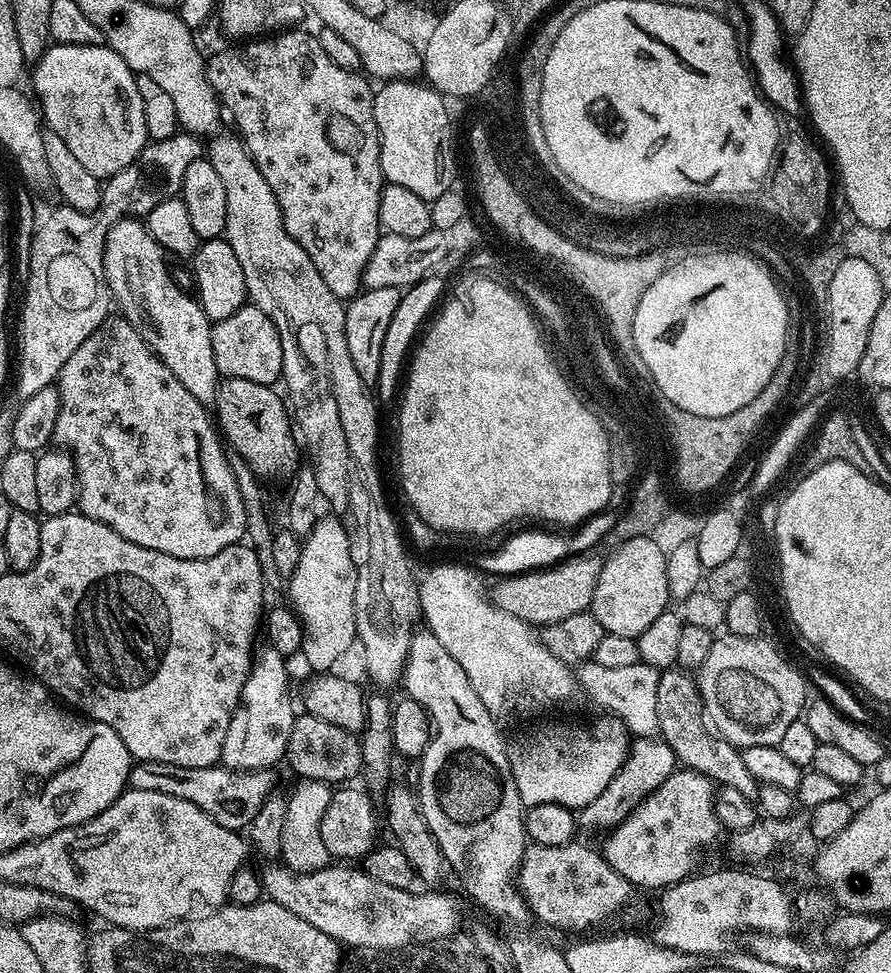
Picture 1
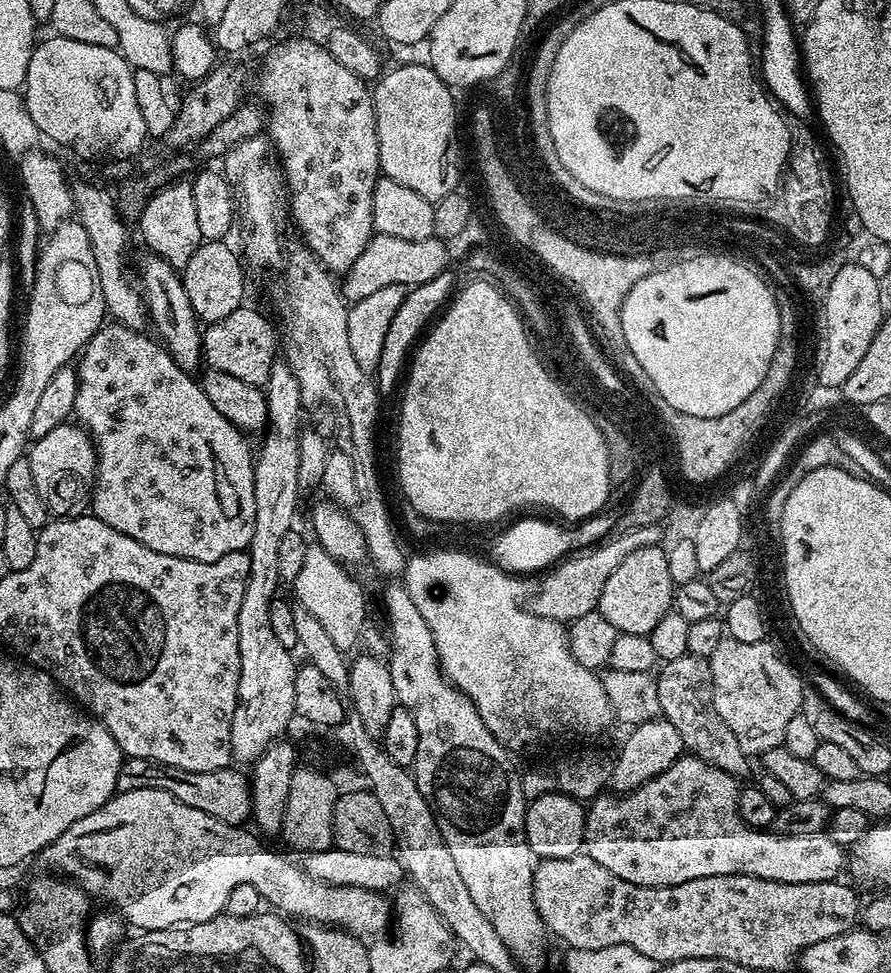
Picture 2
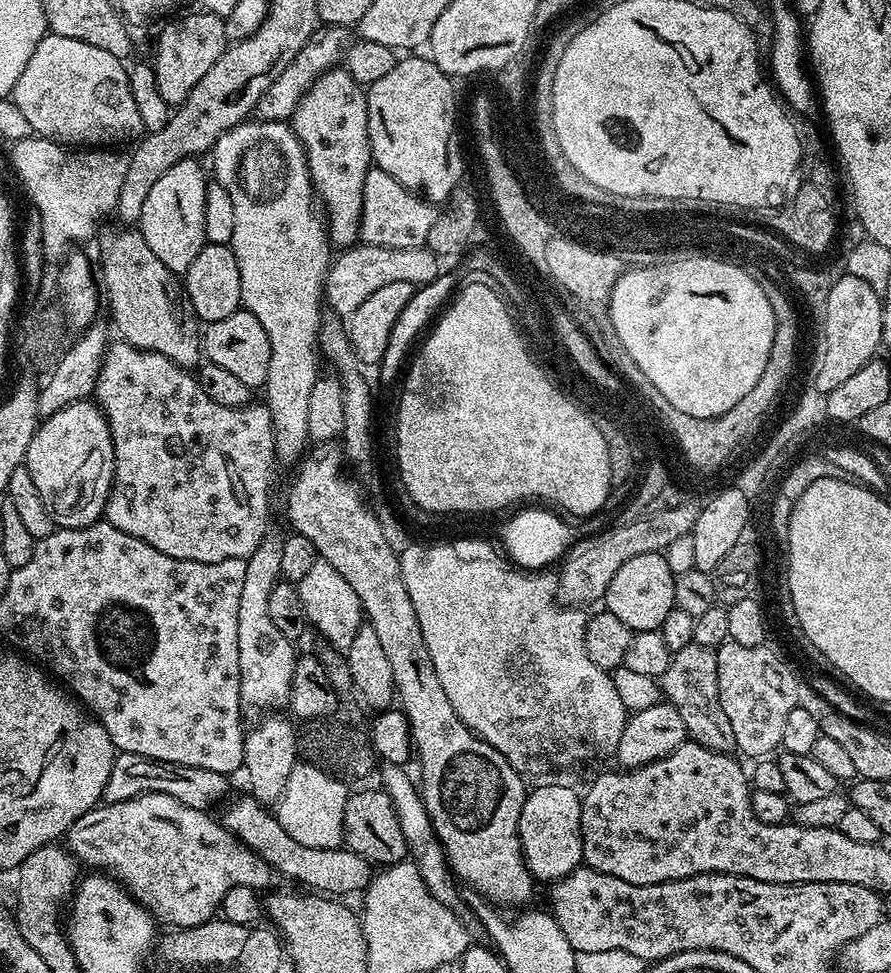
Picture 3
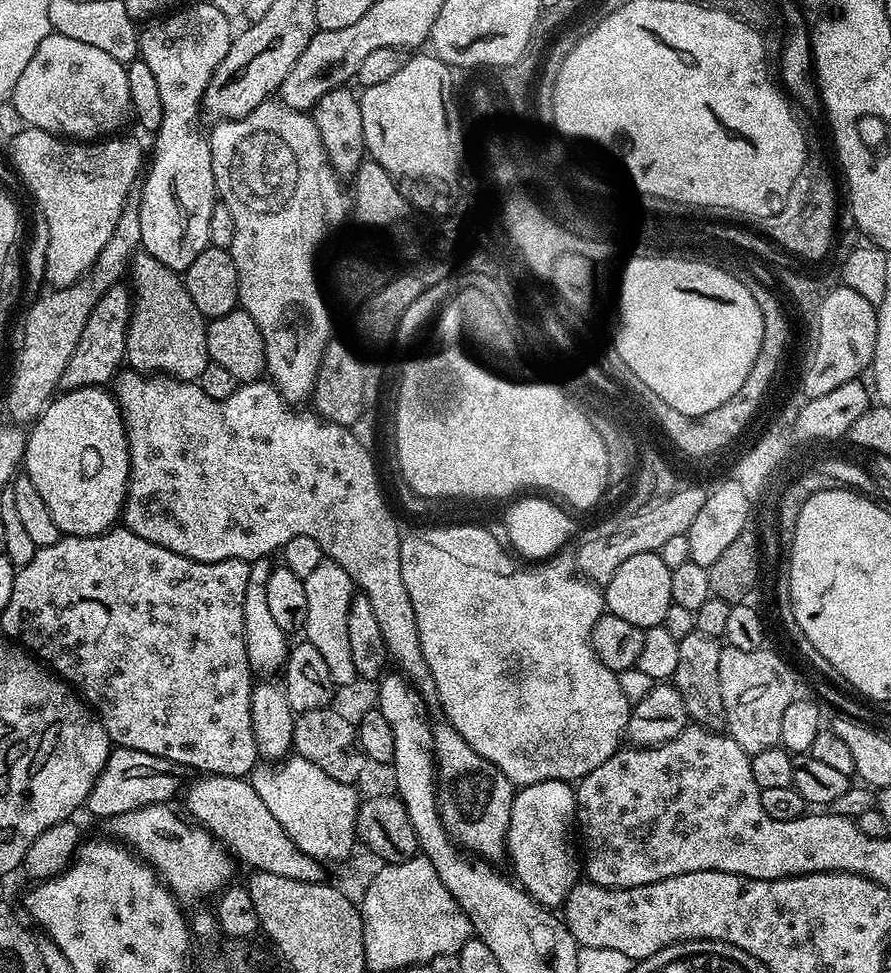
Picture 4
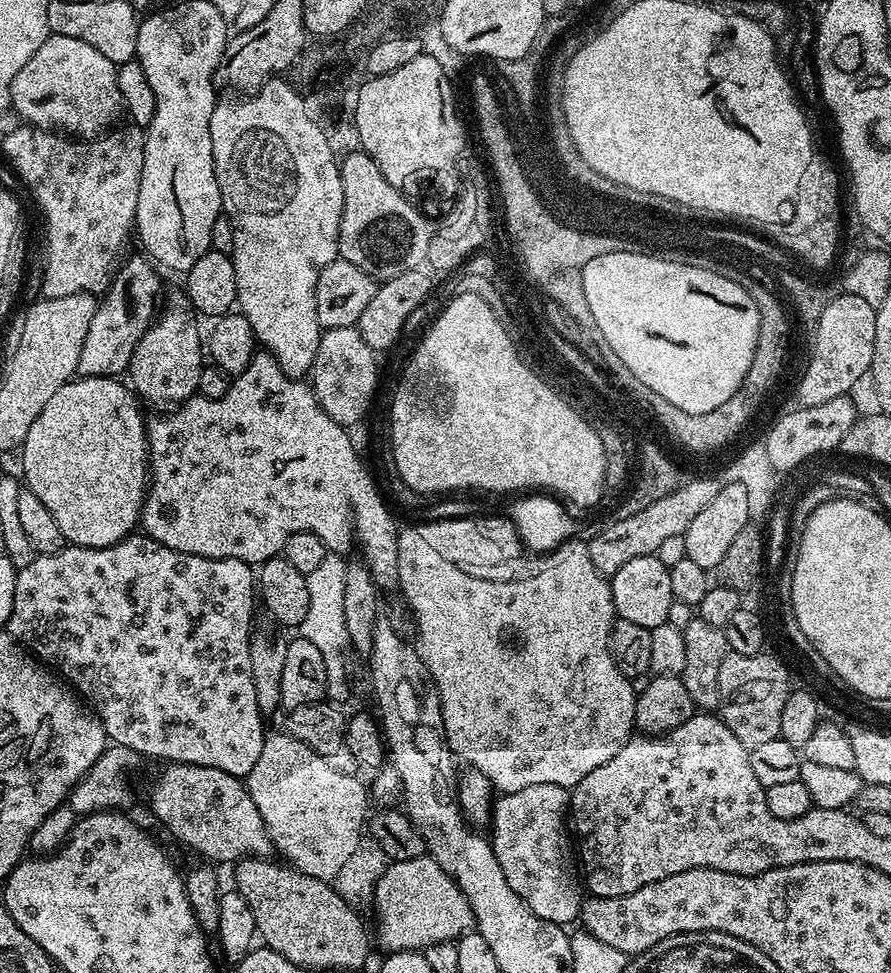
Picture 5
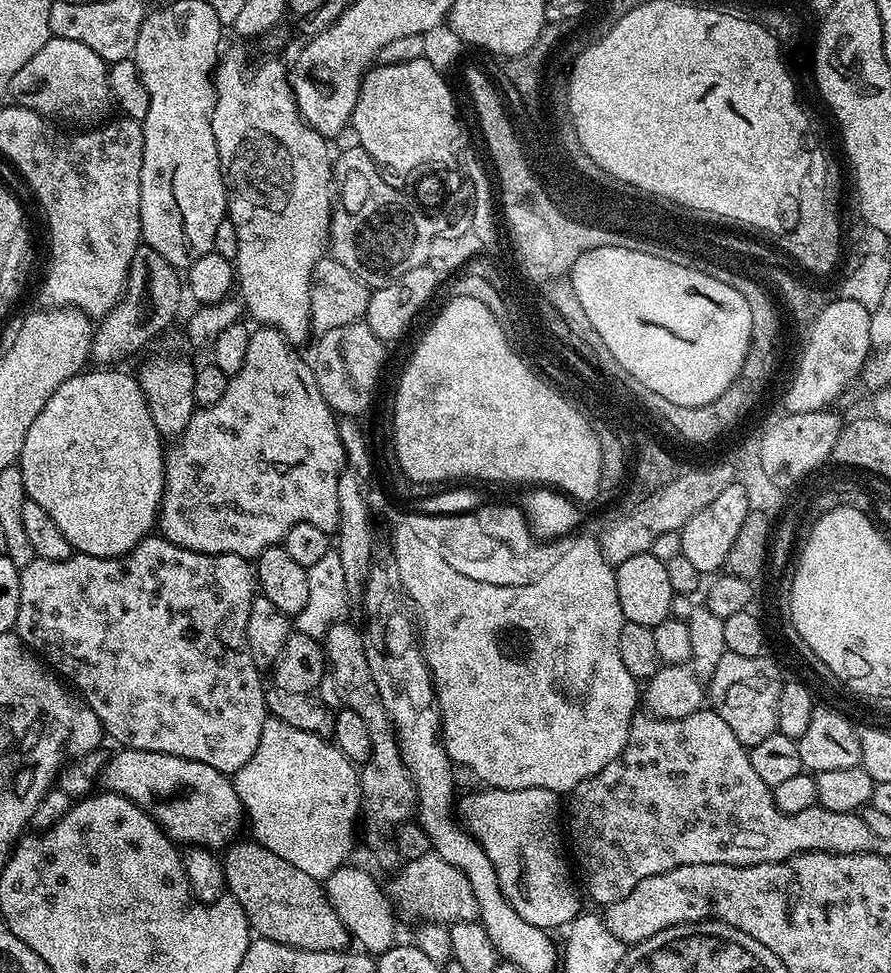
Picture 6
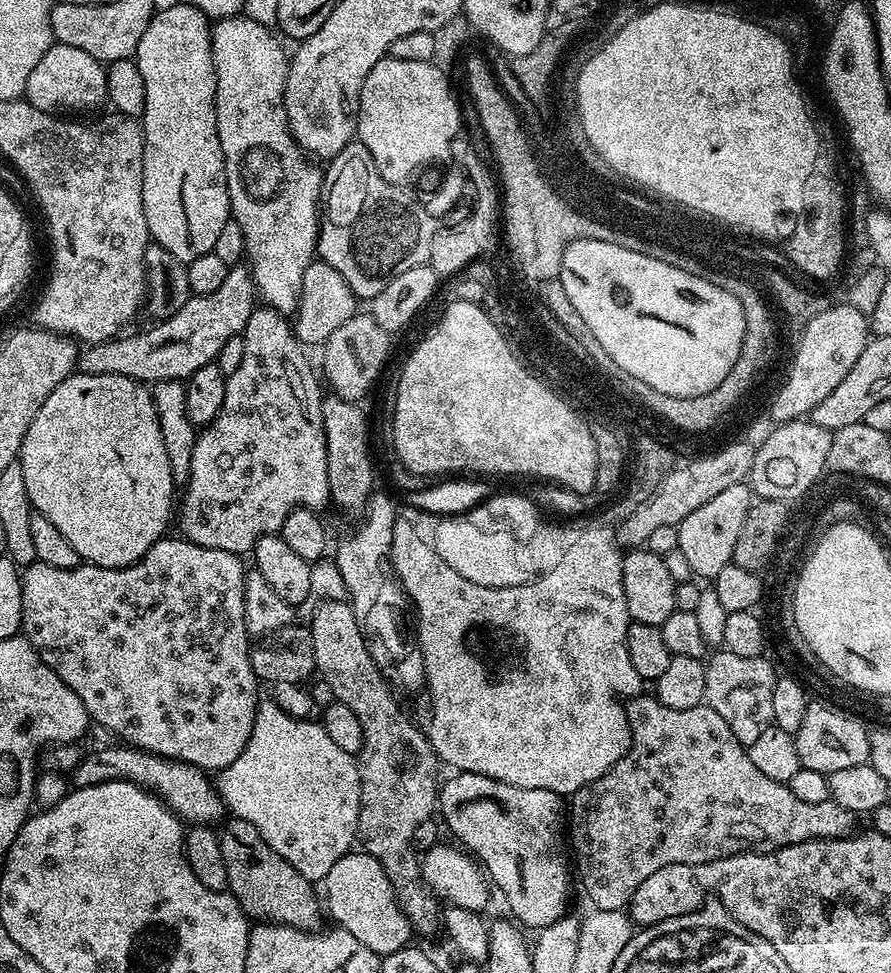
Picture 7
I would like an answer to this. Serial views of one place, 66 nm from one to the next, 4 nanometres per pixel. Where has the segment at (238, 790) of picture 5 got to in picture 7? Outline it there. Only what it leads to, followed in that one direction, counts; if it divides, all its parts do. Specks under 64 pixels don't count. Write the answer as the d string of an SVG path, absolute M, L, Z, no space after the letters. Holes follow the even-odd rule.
M108 744L94 750L96 751L89 755L83 755L81 761L73 768L70 774L73 787L85 788L87 785L98 785L112 780L134 781L141 788L156 793L185 823L210 826L216 824L216 821L219 823L225 815L223 800L213 781L206 778L207 773L203 769L178 760L169 760L164 756L155 756L131 745Z

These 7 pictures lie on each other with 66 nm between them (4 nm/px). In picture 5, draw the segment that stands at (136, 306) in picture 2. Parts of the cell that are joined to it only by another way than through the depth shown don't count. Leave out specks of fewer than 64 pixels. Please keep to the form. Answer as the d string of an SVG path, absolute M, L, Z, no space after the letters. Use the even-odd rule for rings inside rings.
M174 297L172 305L162 312L134 346L126 369L132 391L145 405L153 404L156 410L185 404L191 396L197 395L200 390L198 378L206 366L206 348L202 343L202 332L200 336L200 328L196 325L198 316L186 303L185 297Z

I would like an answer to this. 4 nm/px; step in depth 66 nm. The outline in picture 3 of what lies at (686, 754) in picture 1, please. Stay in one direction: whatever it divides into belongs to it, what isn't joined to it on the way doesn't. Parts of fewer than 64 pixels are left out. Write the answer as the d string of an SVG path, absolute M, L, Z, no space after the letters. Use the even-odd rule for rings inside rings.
M692 643L673 653L671 662L658 678L661 693L665 701L678 710L683 725L687 728L687 737L695 744L706 746L715 752L733 753L736 747L734 730L730 720L722 710L718 698L718 666L716 653L711 648Z

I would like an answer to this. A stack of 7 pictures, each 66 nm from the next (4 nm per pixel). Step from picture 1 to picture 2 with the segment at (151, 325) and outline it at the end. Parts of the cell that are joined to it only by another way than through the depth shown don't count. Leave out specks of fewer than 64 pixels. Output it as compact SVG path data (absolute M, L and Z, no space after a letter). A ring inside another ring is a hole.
M151 254L143 260L140 274L140 288L145 299L145 307L149 319L154 320L157 337L181 369L187 372L194 371L203 359L203 333L200 321L190 304L189 295L186 294L181 275L165 260Z

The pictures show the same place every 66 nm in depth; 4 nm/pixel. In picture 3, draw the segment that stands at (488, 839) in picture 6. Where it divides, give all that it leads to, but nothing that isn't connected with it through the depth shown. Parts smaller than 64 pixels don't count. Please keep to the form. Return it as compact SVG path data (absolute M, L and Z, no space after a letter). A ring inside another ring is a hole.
M544 784L525 795L520 815L520 850L528 873L537 881L555 882L581 867L584 851L580 841L580 797L579 791L564 784Z

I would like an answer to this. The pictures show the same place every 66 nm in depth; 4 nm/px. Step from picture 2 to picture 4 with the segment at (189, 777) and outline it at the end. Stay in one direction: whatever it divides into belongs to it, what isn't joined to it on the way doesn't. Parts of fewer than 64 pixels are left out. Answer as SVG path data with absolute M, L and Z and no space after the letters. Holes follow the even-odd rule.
M113 747L112 753L106 758L106 766L102 766L102 774L98 774L90 790L86 812L92 816L111 818L118 814L126 814L130 810L138 810L147 804L168 804L176 791L181 791L185 783L184 775L184 765L175 764L173 760L158 758L142 750Z

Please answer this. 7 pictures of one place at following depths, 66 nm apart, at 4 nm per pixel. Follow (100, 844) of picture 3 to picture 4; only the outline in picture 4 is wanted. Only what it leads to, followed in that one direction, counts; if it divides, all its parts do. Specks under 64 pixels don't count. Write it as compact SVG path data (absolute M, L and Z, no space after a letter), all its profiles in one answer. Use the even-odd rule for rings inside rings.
M147 804L138 810L130 810L126 814L118 814L107 821L108 828L119 843L127 846L135 855L144 861L147 867L156 873L158 879L169 889L177 901L200 900L211 892L219 893L229 883L232 876L233 857L207 829L191 819L176 813L168 804Z

